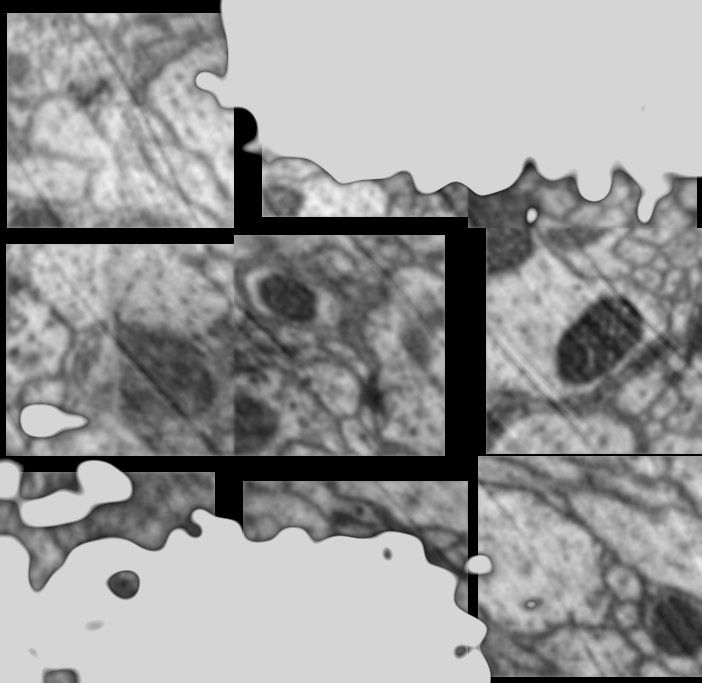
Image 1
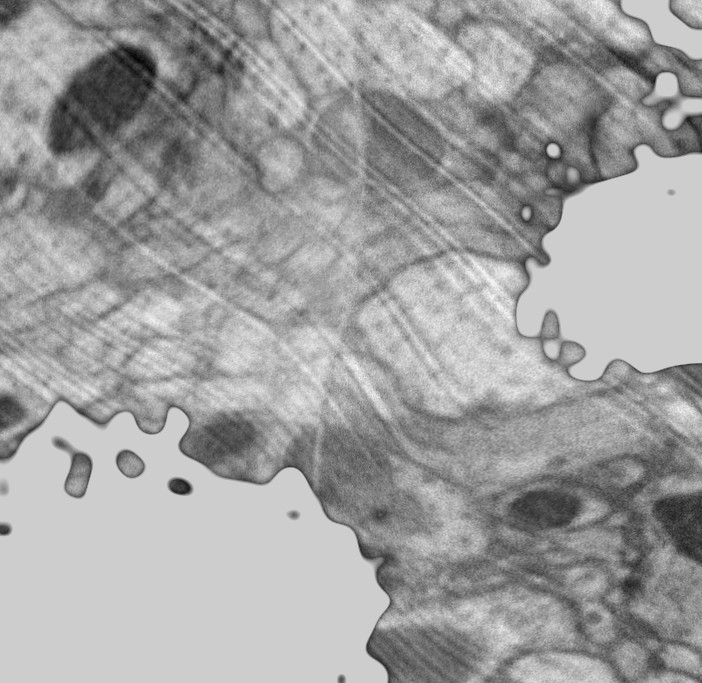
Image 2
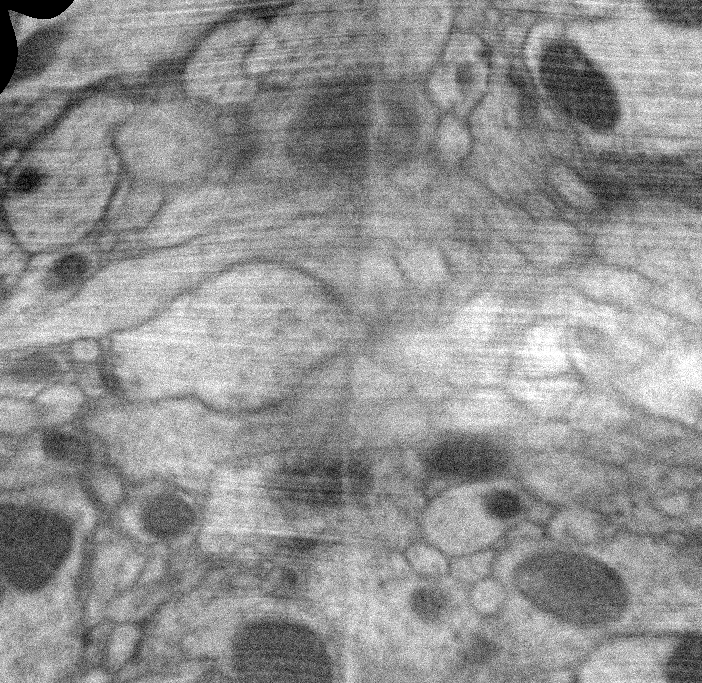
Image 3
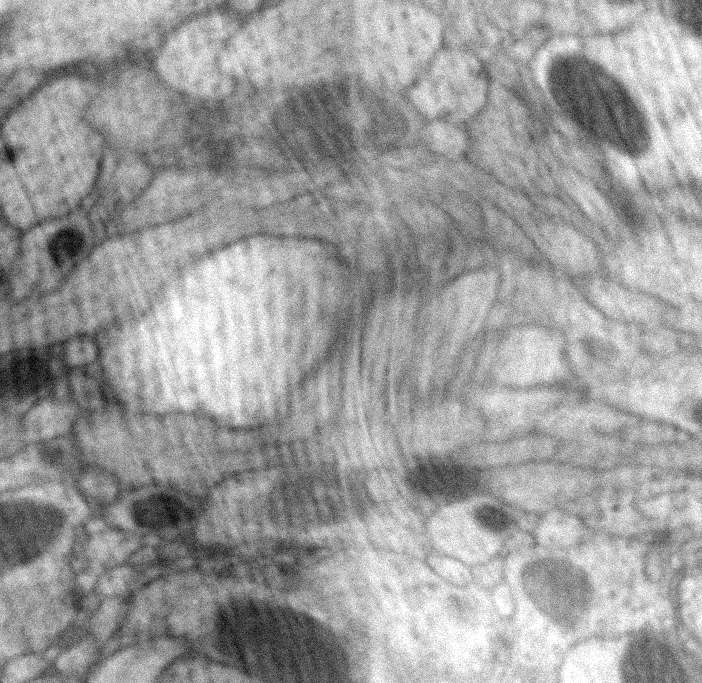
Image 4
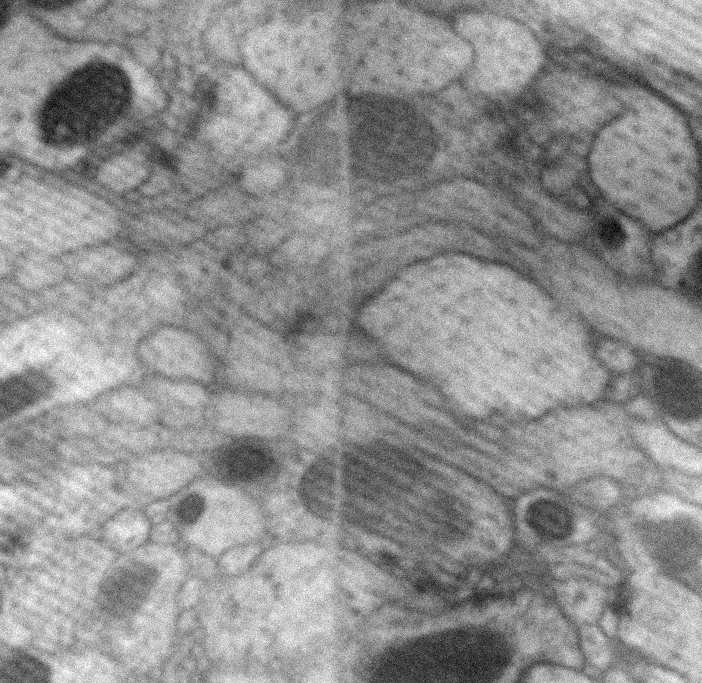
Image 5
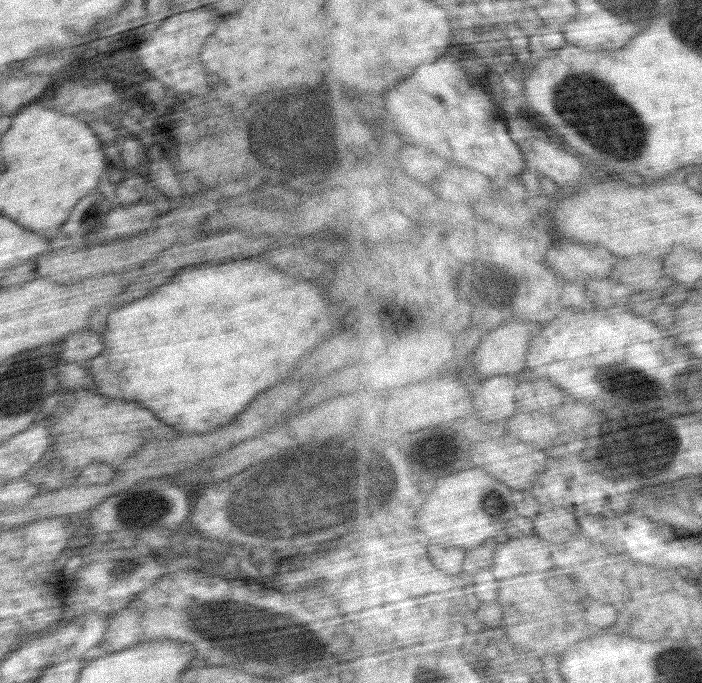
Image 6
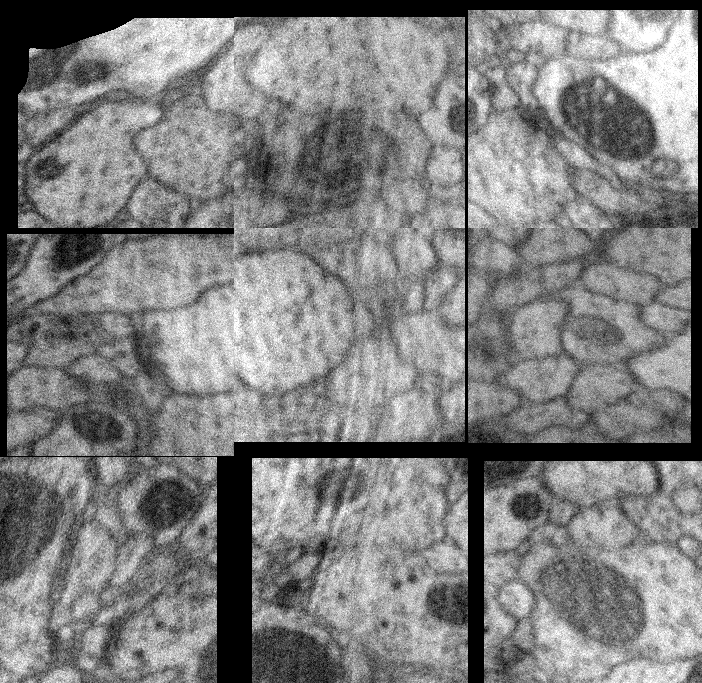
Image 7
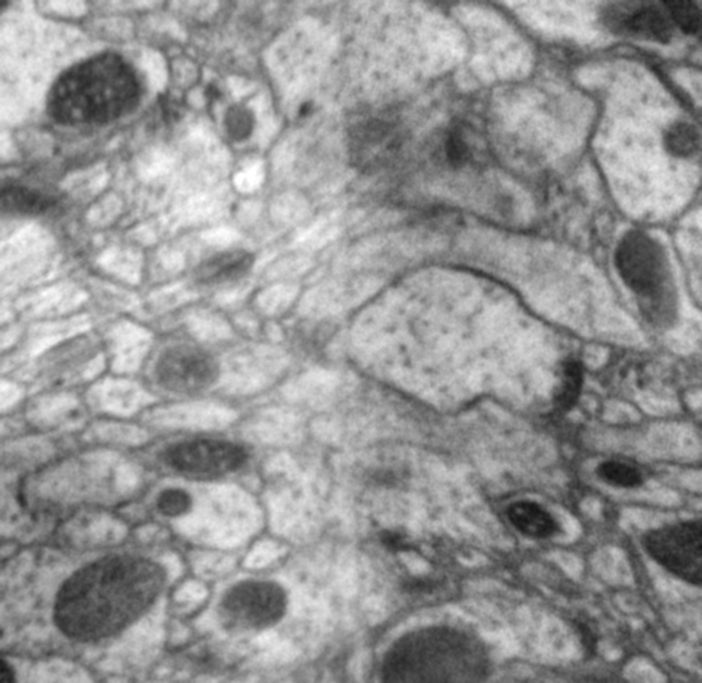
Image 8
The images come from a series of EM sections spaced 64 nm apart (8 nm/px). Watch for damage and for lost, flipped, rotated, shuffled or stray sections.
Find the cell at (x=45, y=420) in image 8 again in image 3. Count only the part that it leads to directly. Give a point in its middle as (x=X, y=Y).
(x=599, y=409)

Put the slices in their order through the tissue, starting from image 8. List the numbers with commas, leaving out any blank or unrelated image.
8, 7, 3, 4, 2, 5, 1, 6

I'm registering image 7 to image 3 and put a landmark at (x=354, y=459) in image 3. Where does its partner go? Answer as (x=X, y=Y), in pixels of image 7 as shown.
(x=381, y=462)

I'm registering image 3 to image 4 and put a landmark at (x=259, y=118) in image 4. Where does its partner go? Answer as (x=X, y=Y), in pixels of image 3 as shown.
(x=277, y=121)

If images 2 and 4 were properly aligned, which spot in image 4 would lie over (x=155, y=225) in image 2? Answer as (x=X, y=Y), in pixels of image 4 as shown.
(x=555, y=204)

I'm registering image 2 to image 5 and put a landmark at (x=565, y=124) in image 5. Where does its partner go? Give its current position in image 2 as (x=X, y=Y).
(x=563, y=116)

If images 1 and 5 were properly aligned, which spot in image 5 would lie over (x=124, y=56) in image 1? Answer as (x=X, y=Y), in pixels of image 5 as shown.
(x=338, y=282)

